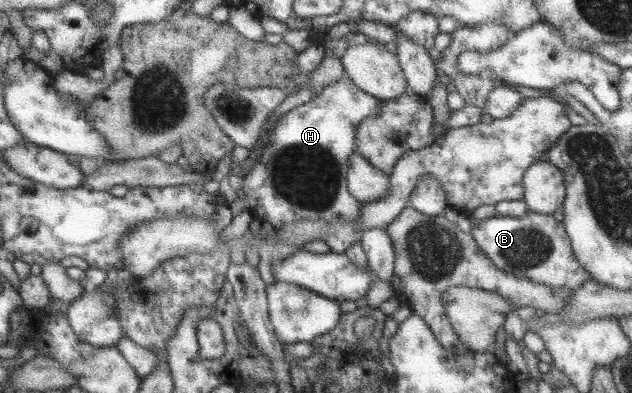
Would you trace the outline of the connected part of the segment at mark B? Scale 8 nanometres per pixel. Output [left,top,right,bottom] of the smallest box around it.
[465,212,590,290]

